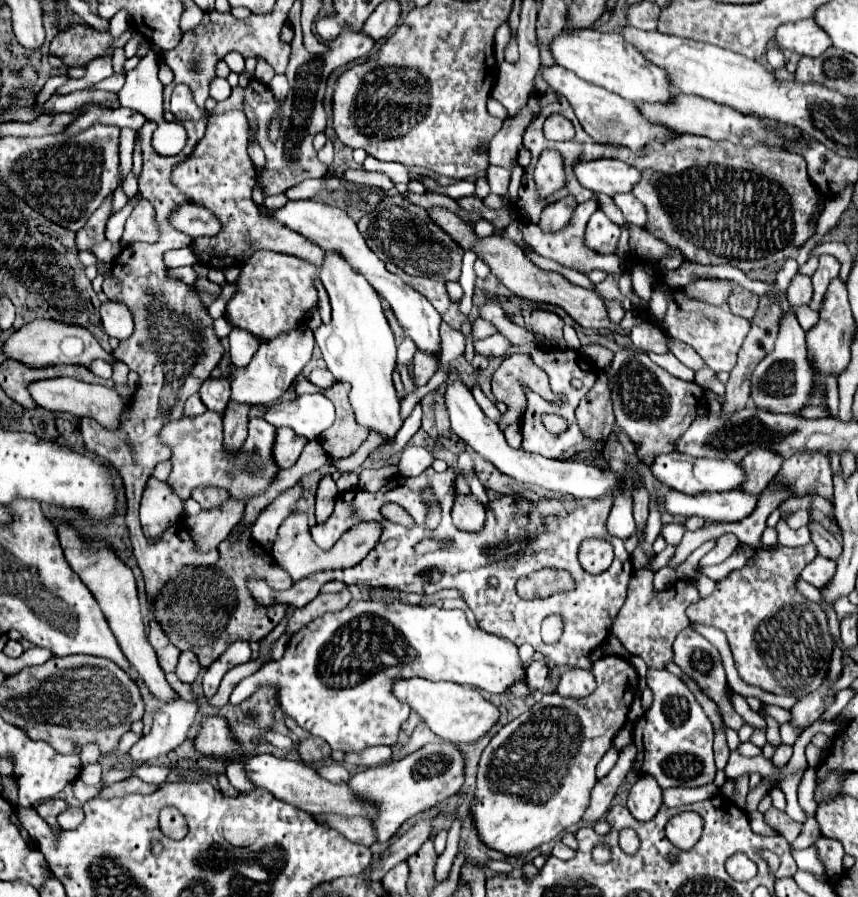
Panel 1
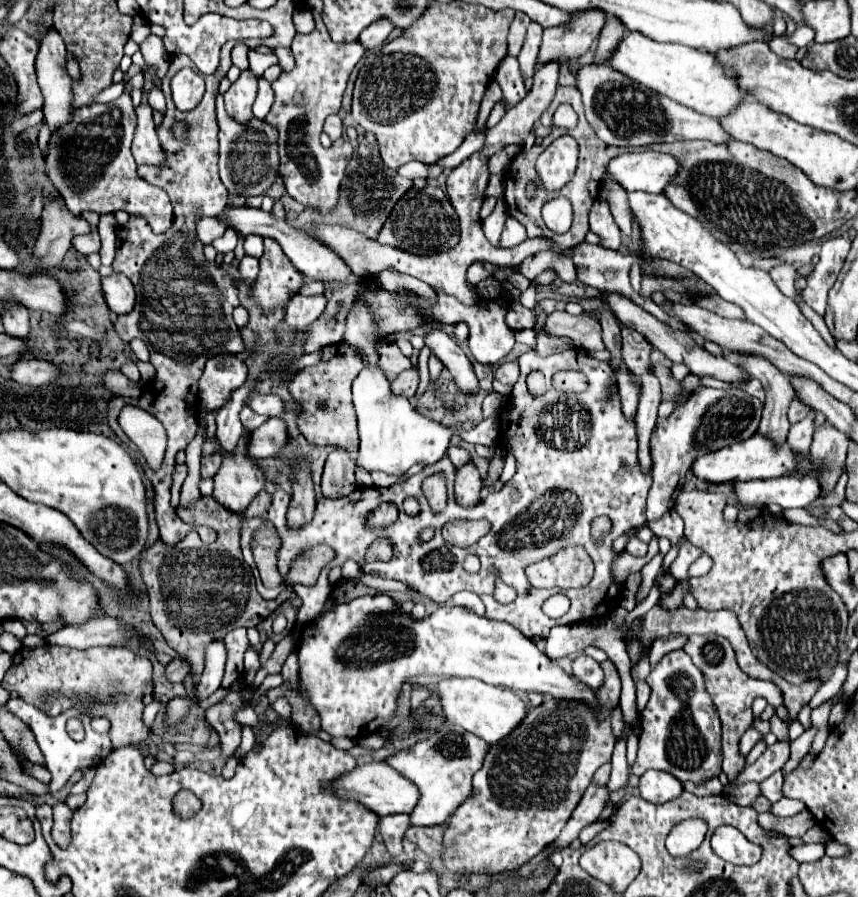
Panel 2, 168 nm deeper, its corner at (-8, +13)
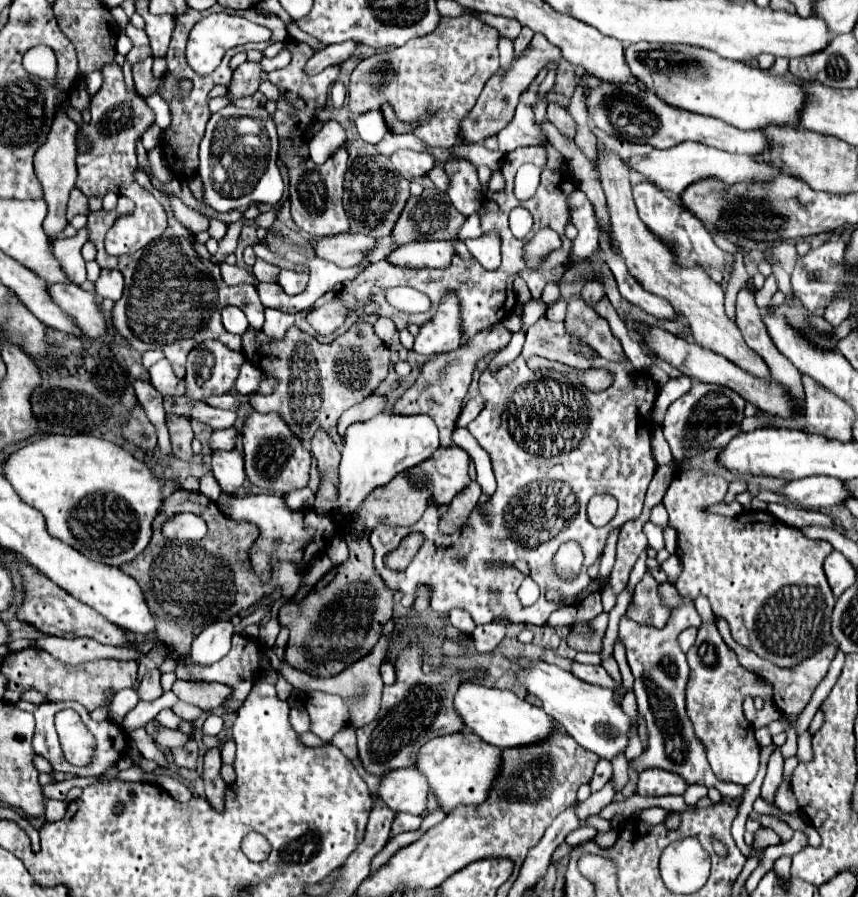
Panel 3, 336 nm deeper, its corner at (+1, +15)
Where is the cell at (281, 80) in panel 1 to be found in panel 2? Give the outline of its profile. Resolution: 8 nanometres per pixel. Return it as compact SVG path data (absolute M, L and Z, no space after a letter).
M276 47L274 55L278 57L282 71L292 71L294 69L294 55L292 55L292 51L288 47Z

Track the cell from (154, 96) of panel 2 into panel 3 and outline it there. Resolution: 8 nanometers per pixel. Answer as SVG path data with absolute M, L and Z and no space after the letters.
M159 95L147 97L147 103L155 109L155 123L161 127L161 131L165 131L169 127L169 121L171 121L171 107L169 107L169 103L163 97L159 97Z

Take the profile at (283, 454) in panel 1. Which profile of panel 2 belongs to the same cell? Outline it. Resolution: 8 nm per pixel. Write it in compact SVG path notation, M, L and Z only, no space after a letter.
M272 417L264 425L252 431L248 453L256 459L276 457L288 445L290 445L290 437L286 423L280 417Z

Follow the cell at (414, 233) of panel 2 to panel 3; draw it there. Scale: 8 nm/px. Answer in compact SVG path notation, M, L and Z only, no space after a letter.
M429 189L429 209L427 209L427 199L425 197L411 197L391 233L395 243L409 243L409 241L437 241L437 239L455 239L459 227L463 225L465 215L461 215L453 205L447 205L447 193L439 193L439 189Z

